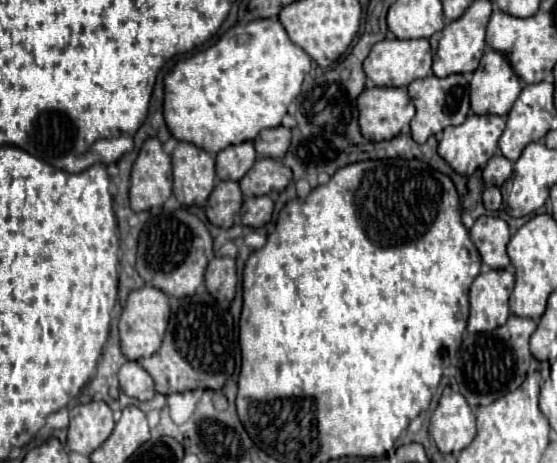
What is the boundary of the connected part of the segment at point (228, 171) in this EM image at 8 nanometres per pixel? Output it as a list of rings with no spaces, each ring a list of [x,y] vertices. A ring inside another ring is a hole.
[[[252,142],[228,146],[228,148],[220,150],[216,156],[216,176],[220,180],[238,182],[246,174],[246,170],[250,170],[254,160],[256,160],[256,150],[254,150]]]

